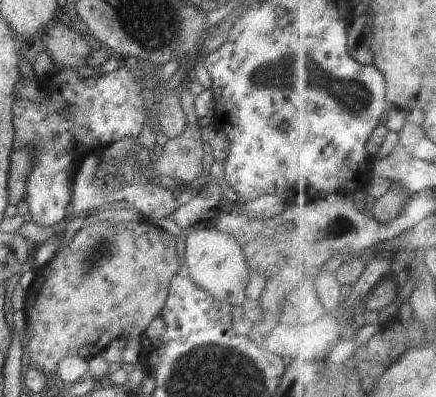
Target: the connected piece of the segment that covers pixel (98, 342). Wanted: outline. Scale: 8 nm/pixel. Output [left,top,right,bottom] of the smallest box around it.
[24,218,180,376]

